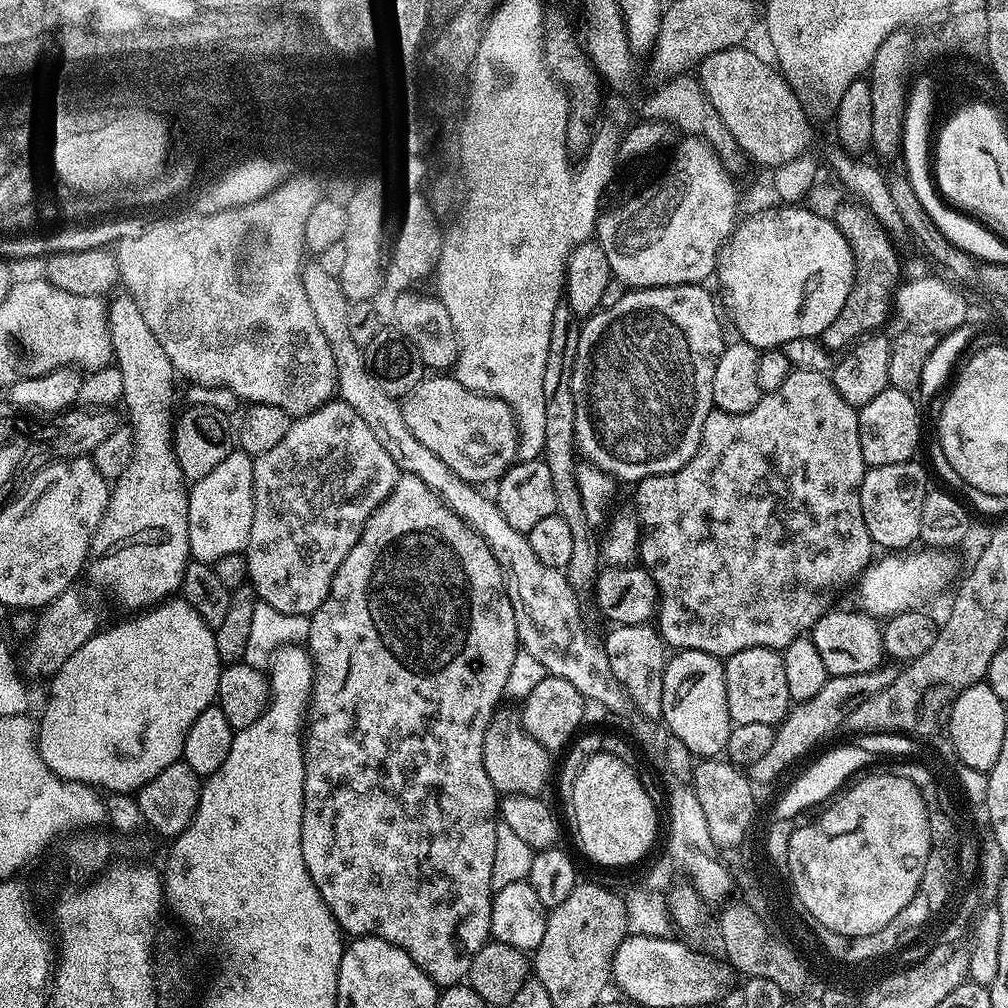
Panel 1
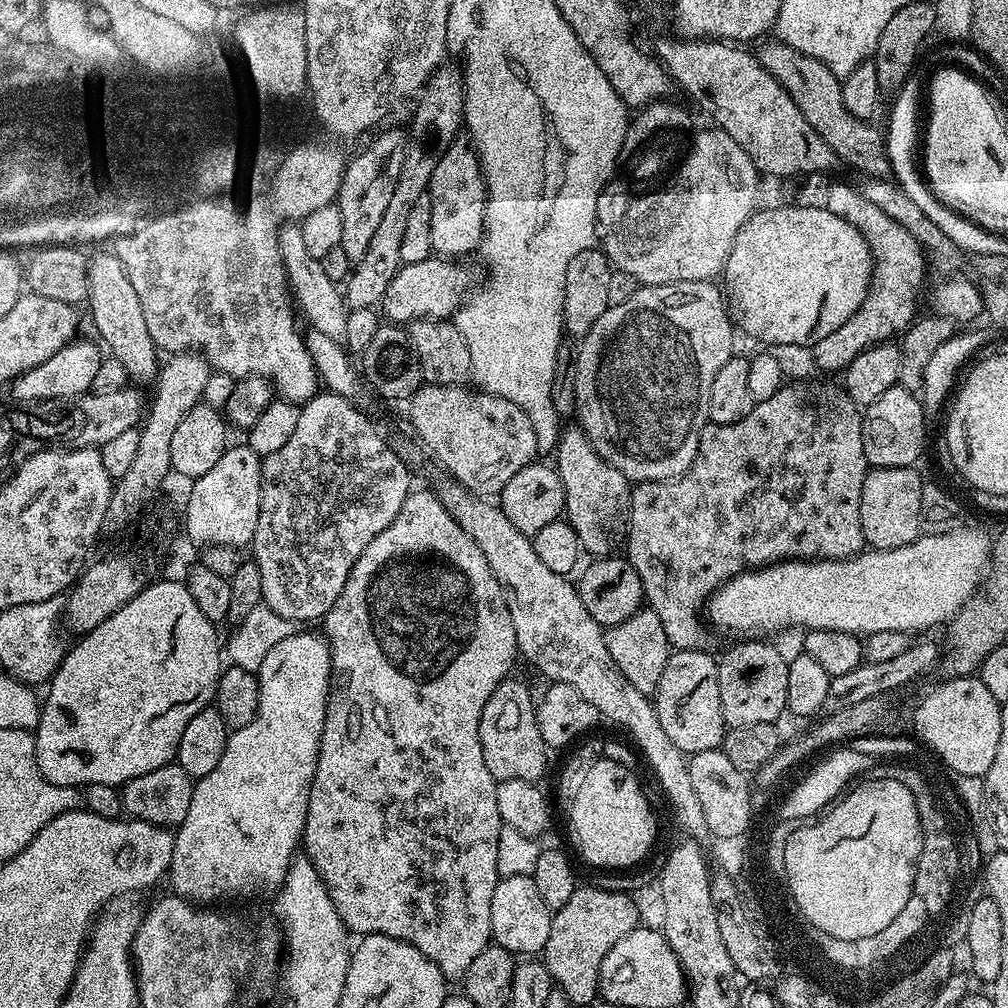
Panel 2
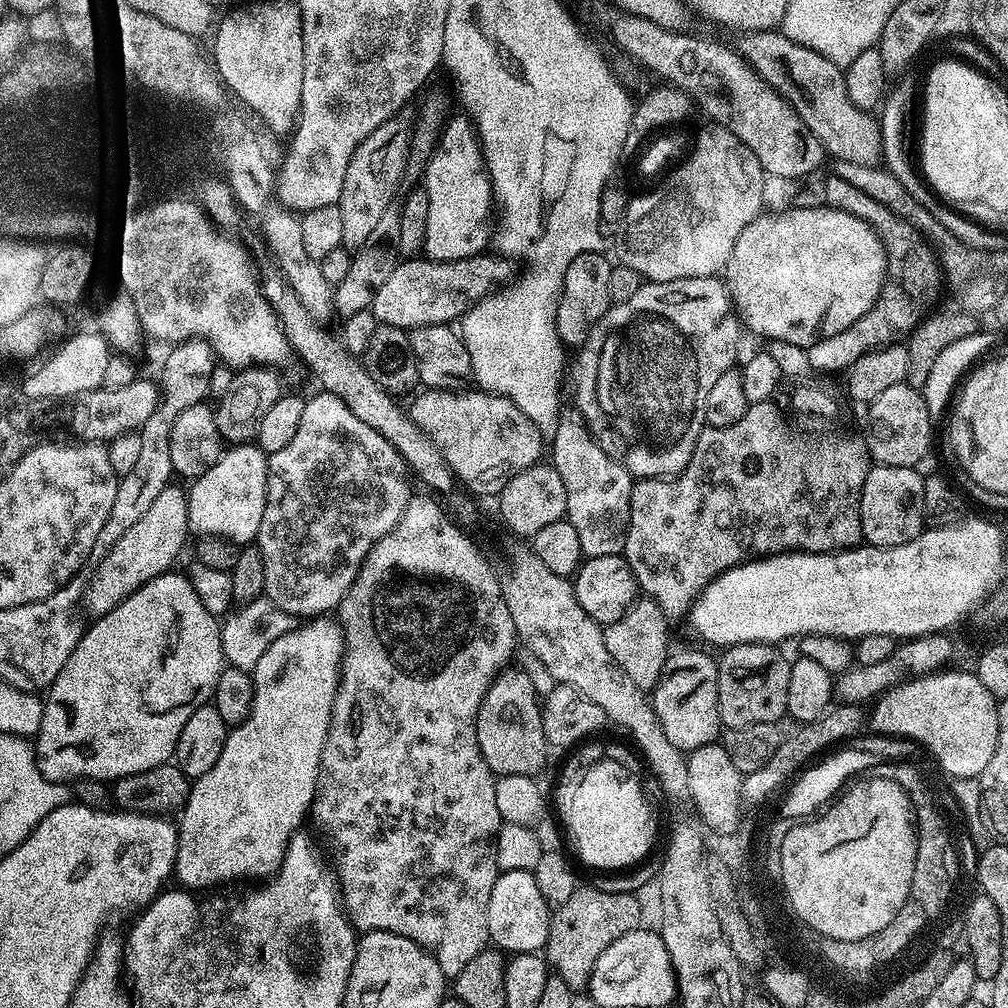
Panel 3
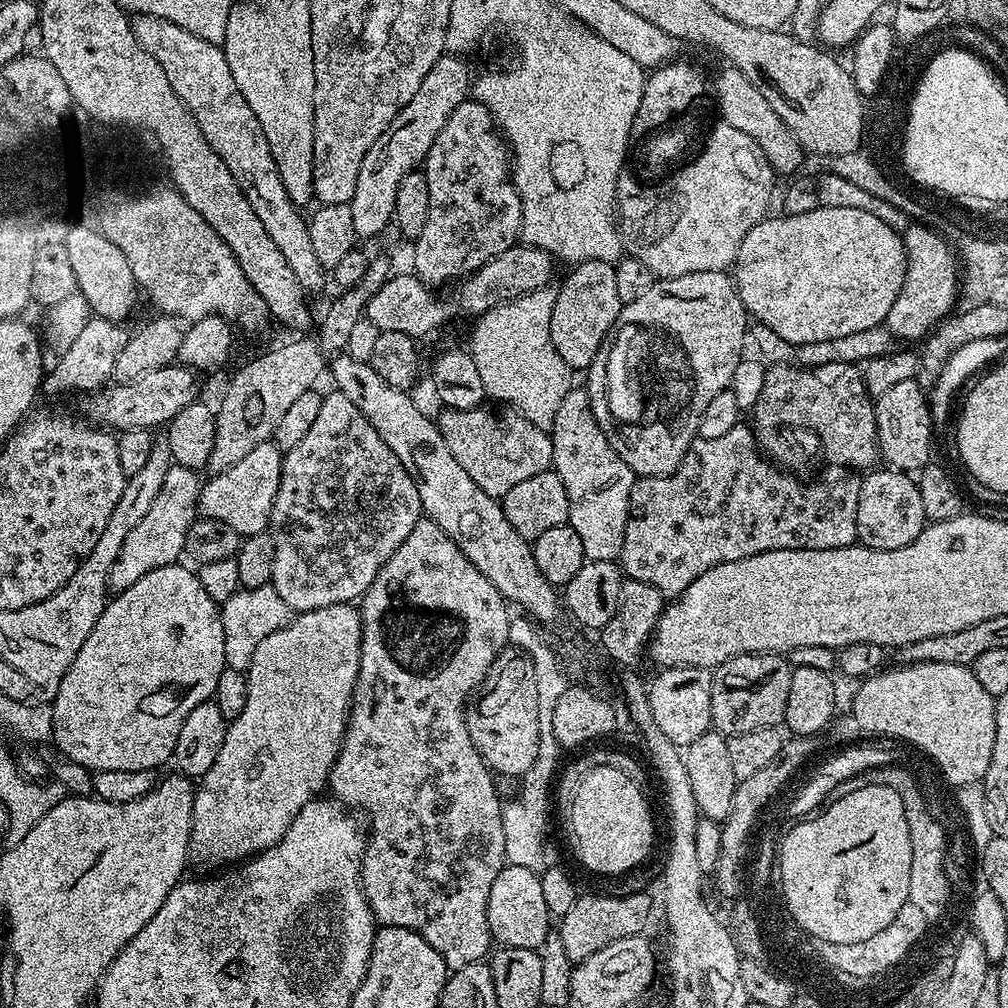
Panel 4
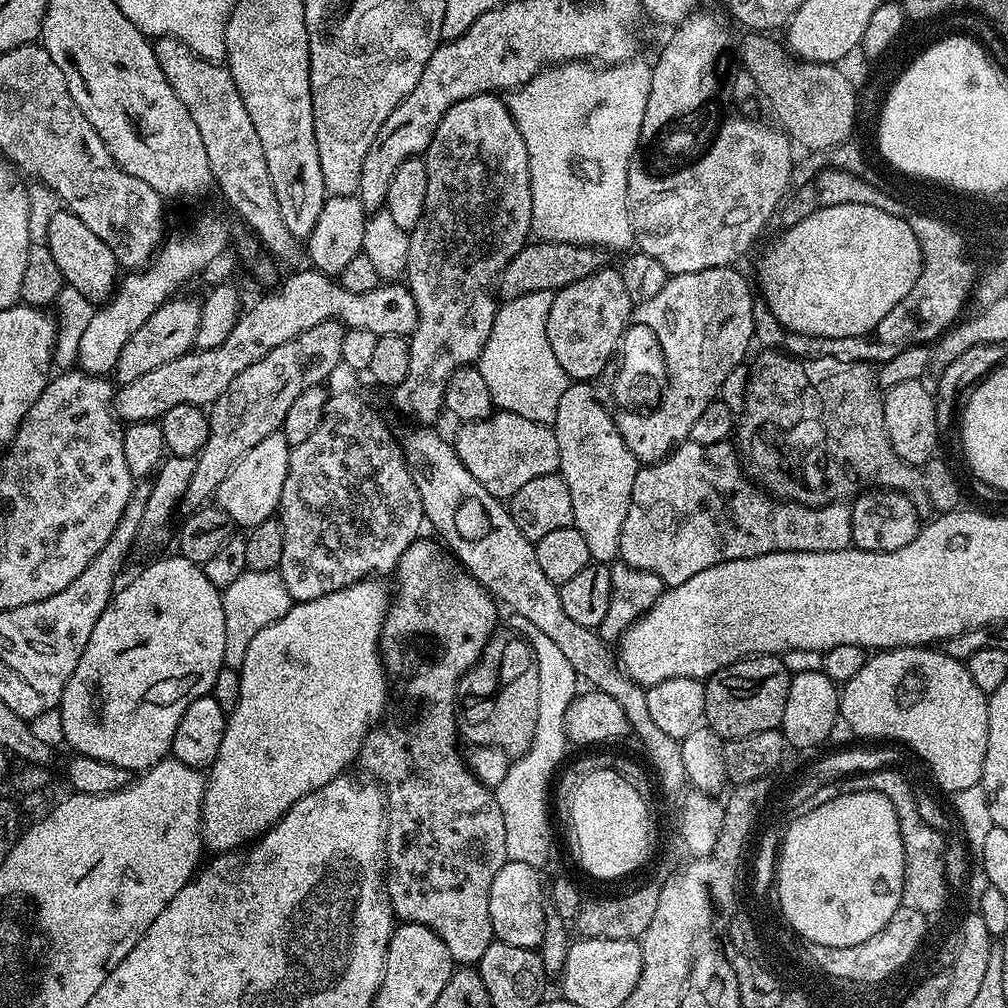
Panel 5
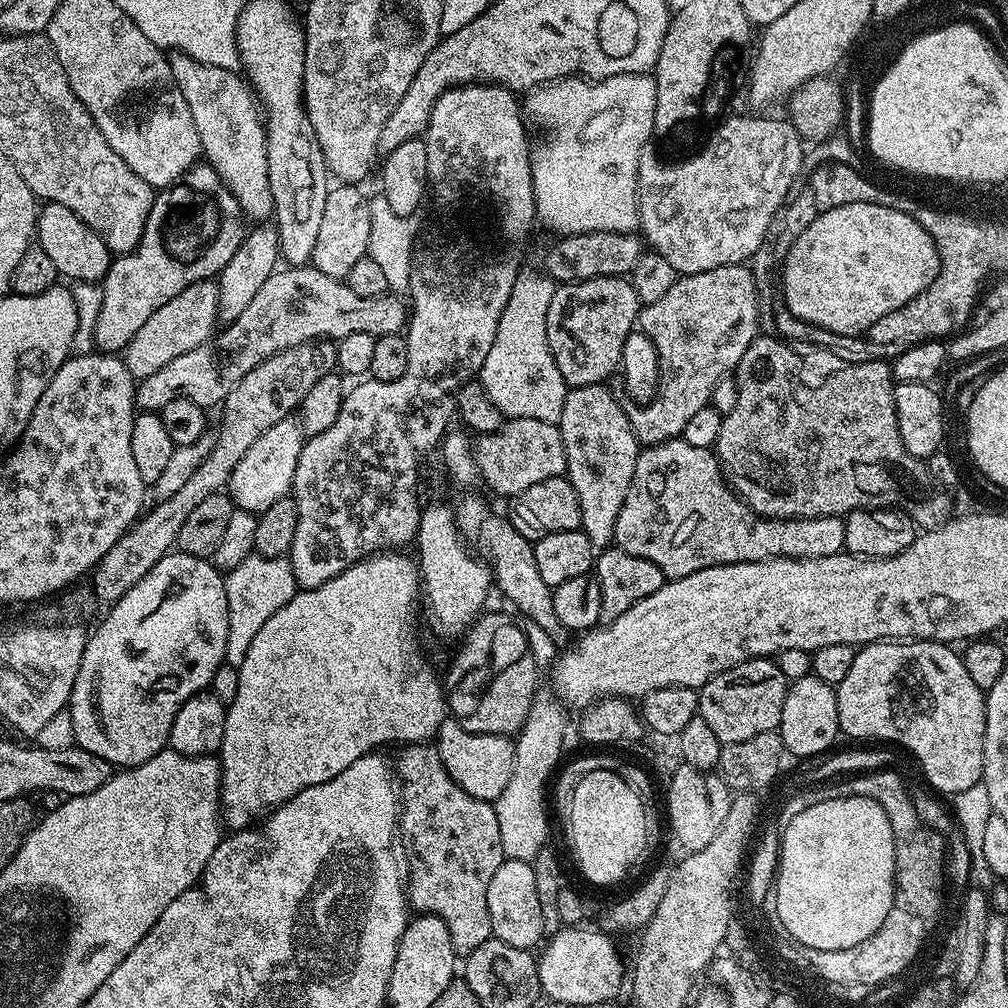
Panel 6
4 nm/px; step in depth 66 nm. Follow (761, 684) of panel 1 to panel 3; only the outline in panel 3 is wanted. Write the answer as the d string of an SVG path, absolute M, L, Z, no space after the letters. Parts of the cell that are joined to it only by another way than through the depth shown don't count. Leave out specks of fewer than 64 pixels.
M733 644L719 657L718 714L724 728L775 724L785 719L792 665L780 650L770 644Z

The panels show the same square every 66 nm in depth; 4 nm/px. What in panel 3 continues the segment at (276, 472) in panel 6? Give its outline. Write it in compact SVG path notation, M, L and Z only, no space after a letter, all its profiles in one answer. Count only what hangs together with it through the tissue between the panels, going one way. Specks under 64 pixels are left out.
M255 442L237 444L221 451L218 462L214 462L206 474L195 477L191 481L192 488L187 489L189 529L196 534L222 536L241 546L251 545L258 534L258 526L262 526L262 510L266 510L268 458L269 453L263 452Z

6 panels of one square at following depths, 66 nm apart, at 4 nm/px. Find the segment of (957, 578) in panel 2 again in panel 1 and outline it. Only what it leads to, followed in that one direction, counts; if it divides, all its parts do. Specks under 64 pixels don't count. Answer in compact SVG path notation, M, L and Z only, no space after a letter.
M921 547L917 550L908 550L903 554L884 554L884 557L877 559L868 565L862 573L864 580L864 606L863 611L873 618L887 618L897 616L900 612L914 612L923 609L924 604L928 604L952 579L955 581L956 560L952 557L953 553L948 550L938 548Z

